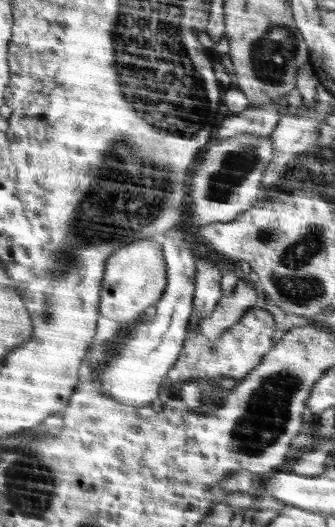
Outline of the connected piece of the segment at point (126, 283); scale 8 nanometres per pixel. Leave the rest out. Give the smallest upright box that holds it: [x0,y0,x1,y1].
[99,238,167,322]

